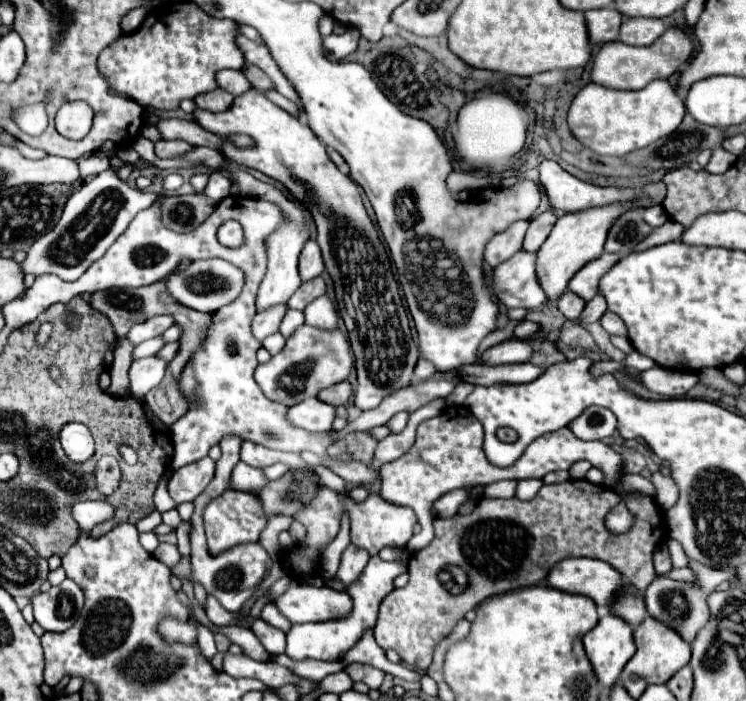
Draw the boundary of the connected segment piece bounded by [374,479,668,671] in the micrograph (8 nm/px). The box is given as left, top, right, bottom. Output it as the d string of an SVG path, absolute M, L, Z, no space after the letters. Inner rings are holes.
M568 479L564 483L544 485L536 493L536 497L538 499L534 499L534 501L520 501L516 497L480 499L478 507L470 515L454 515L454 517L446 517L446 519L436 517L432 521L432 525L434 525L432 543L428 547L412 553L412 557L408 561L410 581L404 587L388 593L380 603L378 621L374 627L376 643L384 651L390 651L390 649L396 651L406 665L410 665L418 671L426 671L426 667L432 663L436 645L454 631L456 623L462 621L470 609L474 609L486 597L500 595L500 593L528 587L528 585L538 585L540 581L544 581L546 571L550 571L550 567L554 563L558 563L560 559L566 559L566 557L596 557L600 561L606 561L618 573L622 573L630 583L634 583L634 587L640 587L640 591L644 591L654 581L656 571L652 565L652 555L654 555L656 547L662 541L666 541L668 527L666 527L666 519L658 507L658 503L654 501L652 495L642 493L642 491L618 495L616 491L612 491L606 485L594 485L586 479ZM620 501L626 501L626 507L636 515L636 525L624 535L612 535L604 527L604 515ZM448 565L460 567L466 573L468 585L464 591L452 593L446 587L446 583L442 581L442 579L450 579L446 575Z

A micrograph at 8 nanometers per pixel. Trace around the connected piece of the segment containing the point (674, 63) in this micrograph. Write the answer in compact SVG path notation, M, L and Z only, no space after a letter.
M670 27L658 43L652 43L650 47L632 47L622 41L612 41L602 45L602 49L596 53L590 69L590 81L596 85L602 85L606 89L644 89L654 79L668 79L680 65L684 65L690 59L692 43L686 31Z

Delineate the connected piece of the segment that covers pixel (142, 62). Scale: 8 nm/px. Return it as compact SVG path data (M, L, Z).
M184 1L184 3L160 3L152 7L146 13L146 19L138 27L138 31L124 33L118 41L114 41L110 47L106 47L100 55L100 71L108 77L110 87L114 87L118 93L134 99L140 107L152 107L156 111L160 109L176 109L180 99L194 99L200 93L214 91L216 89L216 71L220 69L242 69L244 57L240 55L240 49L234 43L234 37L238 35L236 23L226 19L216 19L212 15L206 15L198 5Z

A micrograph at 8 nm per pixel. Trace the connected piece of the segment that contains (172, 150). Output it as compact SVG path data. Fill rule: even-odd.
M174 139L174 141L158 141L156 143L156 155L160 159L168 159L168 157L174 157L174 155L180 155L184 151L188 151L192 145L188 145L186 141L182 139Z

